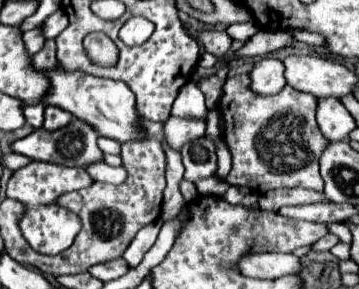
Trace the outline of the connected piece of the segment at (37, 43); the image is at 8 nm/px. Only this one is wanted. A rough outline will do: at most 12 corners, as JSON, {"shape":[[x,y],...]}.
{"shape":[[43,27],[23,33],[29,55],[43,47]]}

